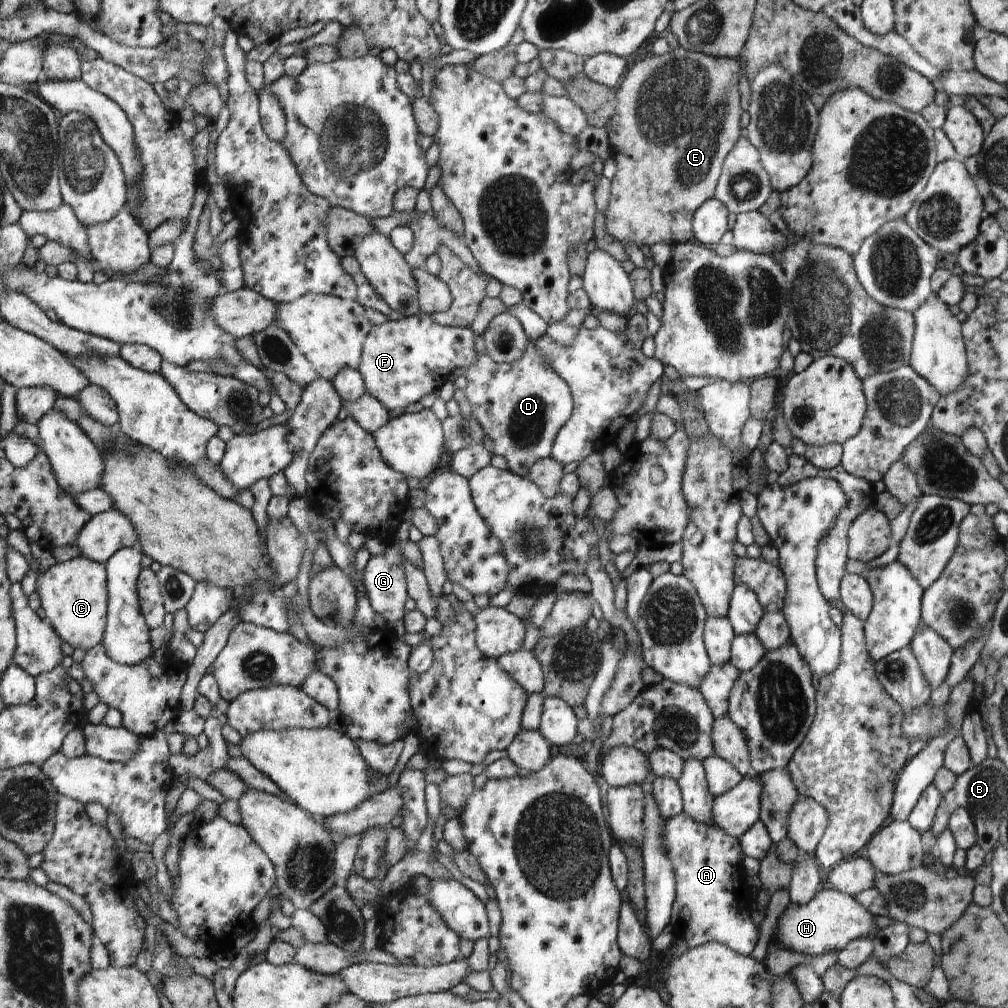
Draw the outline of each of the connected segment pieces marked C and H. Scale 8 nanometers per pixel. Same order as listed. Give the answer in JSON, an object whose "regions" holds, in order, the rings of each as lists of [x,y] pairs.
{"regions":[[[[80,556],[63,563],[56,562],[42,576],[37,576],[35,590],[38,590],[41,606],[51,627],[72,648],[87,651],[103,641],[108,602],[107,570],[104,570],[104,565]]],[[[824,889],[816,893],[808,904],[796,906],[790,903],[780,916],[777,929],[777,937],[784,948],[814,956],[838,953],[860,937],[872,940],[878,927],[873,914],[851,894],[836,889]]]]}

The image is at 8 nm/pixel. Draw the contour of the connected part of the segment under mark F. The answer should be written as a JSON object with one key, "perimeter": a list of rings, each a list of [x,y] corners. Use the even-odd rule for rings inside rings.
{"perimeter":[[[421,312],[397,321],[387,321],[372,328],[364,342],[362,362],[358,368],[370,393],[390,413],[420,402],[426,394],[437,392],[450,374],[471,368],[479,358],[477,335],[470,327],[451,327],[437,323]]]}

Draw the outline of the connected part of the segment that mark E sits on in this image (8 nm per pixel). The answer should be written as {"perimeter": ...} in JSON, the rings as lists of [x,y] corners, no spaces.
{"perimeter":[[[680,46],[675,50],[670,49],[670,52],[666,54],[646,57],[631,65],[616,91],[616,94],[619,95],[619,108],[615,110],[614,116],[605,126],[609,146],[617,166],[617,171],[611,178],[608,209],[604,212],[606,232],[612,238],[616,238],[622,244],[632,243],[639,247],[642,244],[651,247],[657,243],[675,245],[694,238],[694,214],[698,212],[700,206],[715,196],[715,188],[722,172],[723,162],[726,160],[727,154],[735,148],[738,138],[740,138],[740,132],[742,132],[742,128],[740,128],[742,108],[740,108],[740,92],[738,92],[740,74],[742,74],[742,70],[740,70],[738,60],[689,51]]]}

